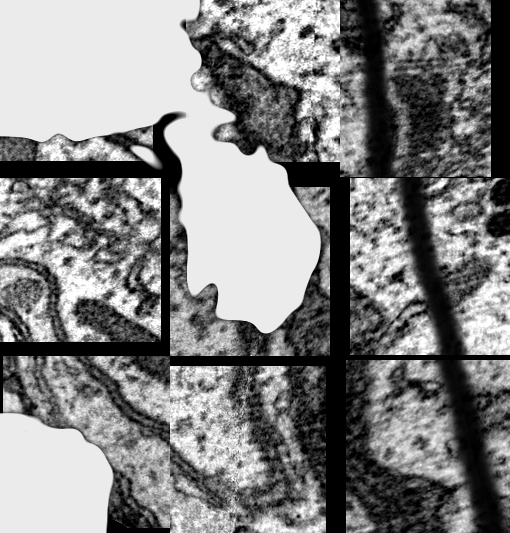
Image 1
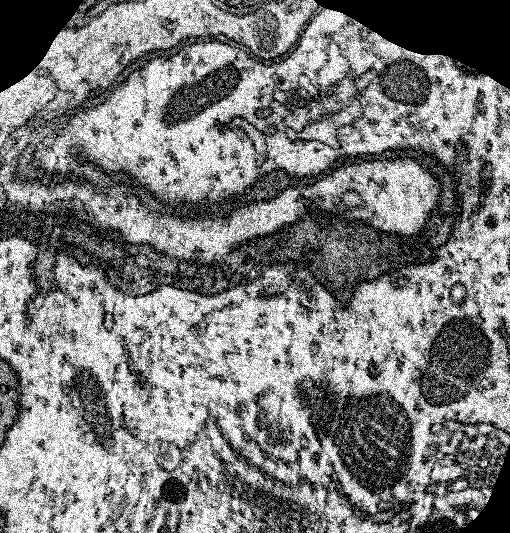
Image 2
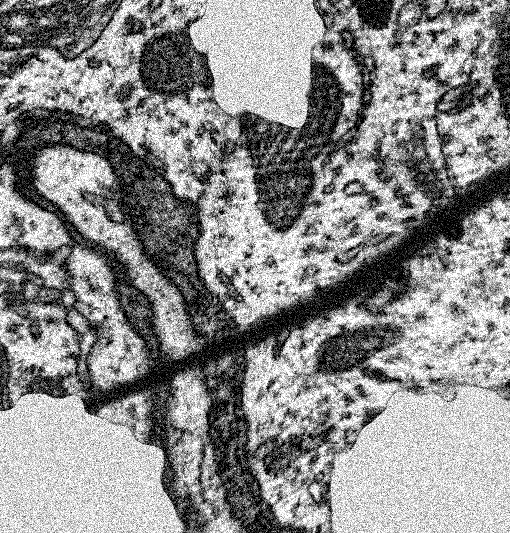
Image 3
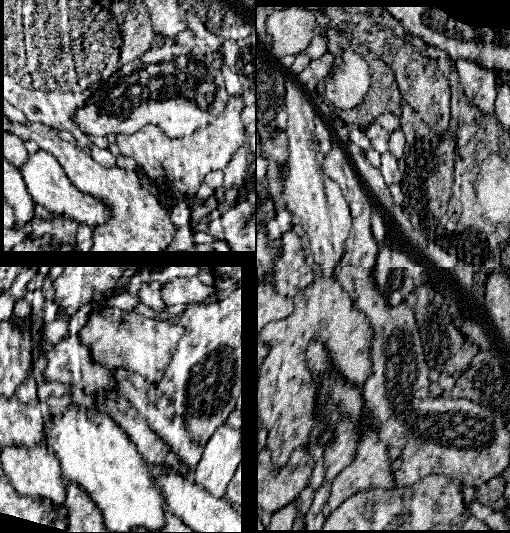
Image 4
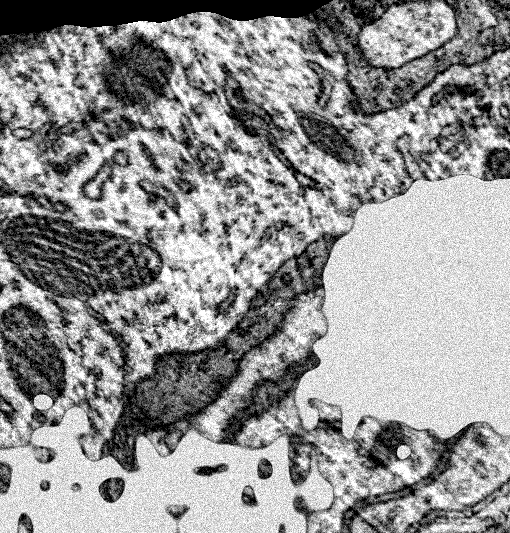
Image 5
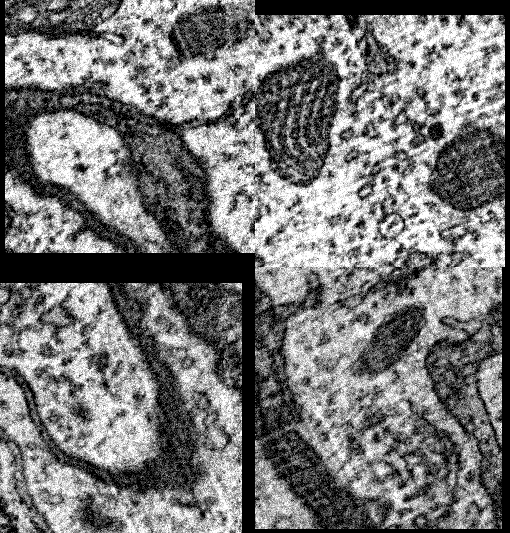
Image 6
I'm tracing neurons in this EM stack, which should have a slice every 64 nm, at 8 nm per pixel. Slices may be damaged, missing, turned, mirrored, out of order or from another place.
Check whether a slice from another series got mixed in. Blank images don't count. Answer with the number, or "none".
4

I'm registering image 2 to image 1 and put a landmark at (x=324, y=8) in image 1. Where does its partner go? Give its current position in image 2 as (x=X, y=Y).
(x=407, y=367)

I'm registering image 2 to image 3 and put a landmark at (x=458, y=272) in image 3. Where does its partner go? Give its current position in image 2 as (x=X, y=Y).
(x=140, y=481)

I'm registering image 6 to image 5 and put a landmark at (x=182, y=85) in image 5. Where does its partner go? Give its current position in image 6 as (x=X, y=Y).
(x=449, y=214)

